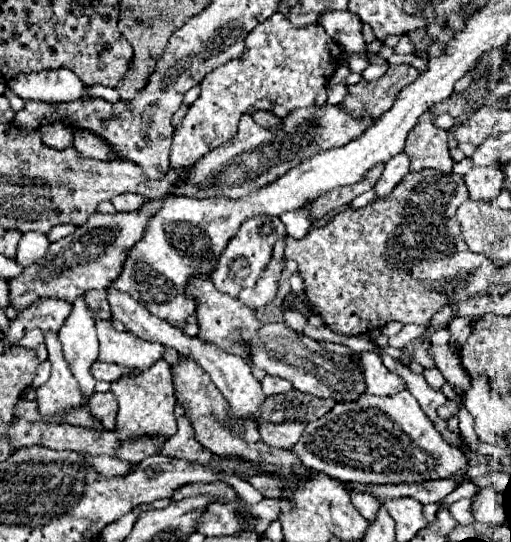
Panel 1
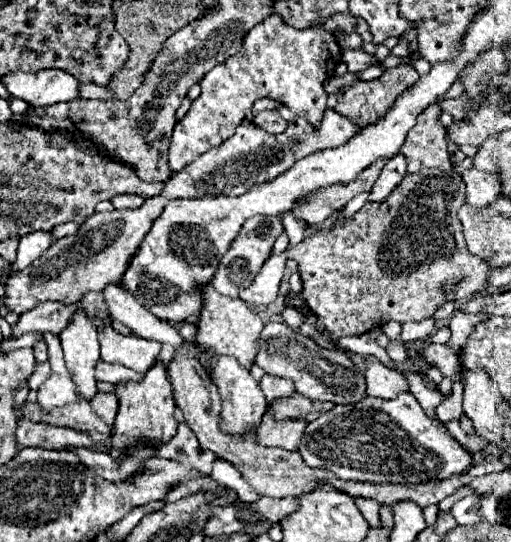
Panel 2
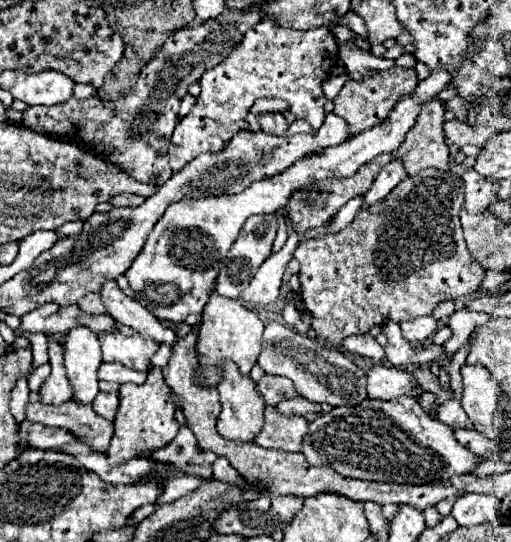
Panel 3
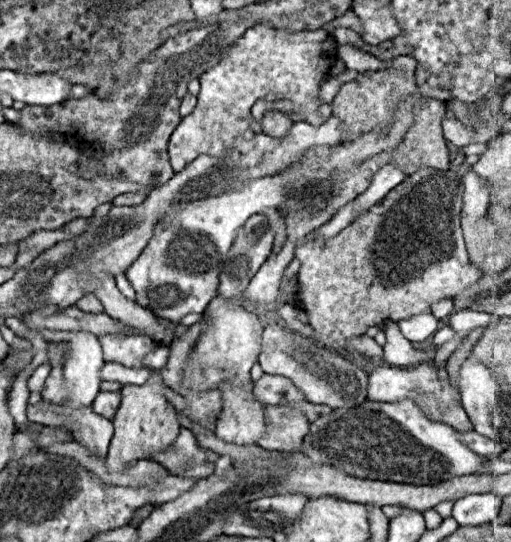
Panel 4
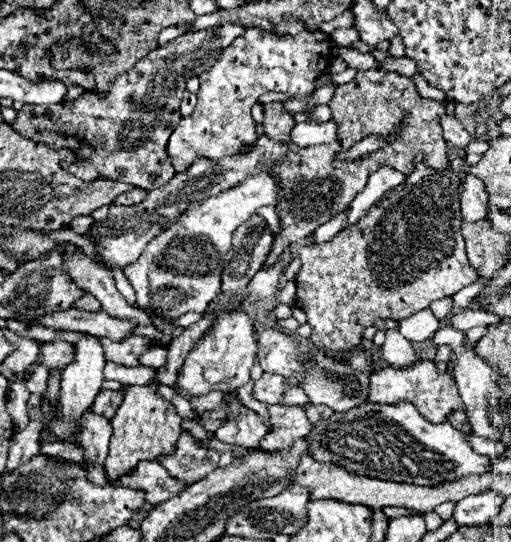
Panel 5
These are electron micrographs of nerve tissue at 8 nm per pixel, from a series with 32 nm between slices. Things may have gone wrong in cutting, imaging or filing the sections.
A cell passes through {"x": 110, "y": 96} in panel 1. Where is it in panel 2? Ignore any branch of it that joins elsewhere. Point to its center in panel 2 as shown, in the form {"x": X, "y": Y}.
{"x": 97, "y": 92}

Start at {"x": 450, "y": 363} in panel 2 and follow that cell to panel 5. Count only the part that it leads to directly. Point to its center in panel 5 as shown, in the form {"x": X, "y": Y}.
{"x": 397, "y": 351}

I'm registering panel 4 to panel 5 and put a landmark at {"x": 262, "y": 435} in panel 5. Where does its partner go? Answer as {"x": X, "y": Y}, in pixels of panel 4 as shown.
{"x": 262, "y": 435}

